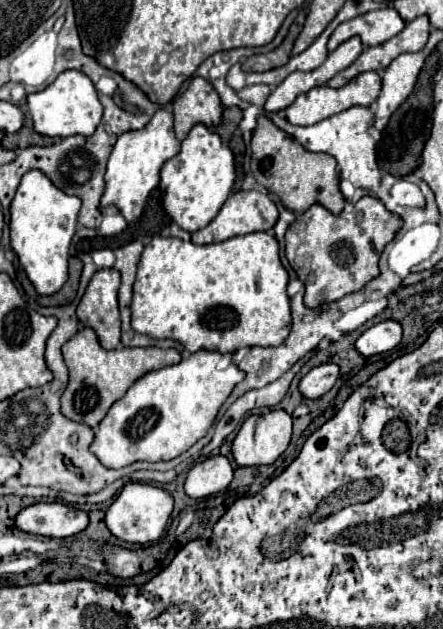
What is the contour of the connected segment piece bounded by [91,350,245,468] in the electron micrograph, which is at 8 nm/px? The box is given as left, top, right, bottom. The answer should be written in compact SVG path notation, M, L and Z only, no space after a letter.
M199 350L179 364L153 370L139 378L101 420L91 452L103 466L123 468L137 460L173 460L189 450L207 434L221 404L229 398L235 384L245 378L245 372L233 364L233 354L229 354L229 366L223 370L219 368L221 358L223 354L215 350Z

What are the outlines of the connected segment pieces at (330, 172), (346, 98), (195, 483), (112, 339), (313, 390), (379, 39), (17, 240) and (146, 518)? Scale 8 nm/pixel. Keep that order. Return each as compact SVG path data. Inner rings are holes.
M259 116L251 140L251 172L263 188L277 194L279 200L295 212L305 212L313 204L325 206L333 214L341 214L345 198L339 190L337 160L329 154L315 154L305 150L295 138L287 136L267 116Z
M363 72L359 76L355 76L351 82L347 82L343 88L329 88L329 86L317 86L313 90L309 90L307 94L301 94L287 110L285 110L285 118L295 124L295 126L313 126L333 114L339 114L351 106L369 106L371 102L377 100L381 92L381 78L377 72Z
M211 456L195 464L185 480L185 494L189 498L205 498L223 492L233 480L233 468L225 456Z
M103 268L91 278L87 292L83 294L77 316L81 324L93 328L105 350L121 346L121 320L117 306L117 290L121 274L115 268Z
M333 362L327 364L319 364L315 368L311 368L299 382L299 392L305 398L321 398L325 392L329 392L333 388L333 384L339 378L339 366Z
M395 8L371 10L367 14L361 14L353 20L339 24L329 38L327 48L335 50L339 44L349 40L351 36L361 36L363 46L379 46L387 42L389 38L397 36L403 28L405 28L405 22L401 20L399 12L395 12Z
M29 170L21 178L17 194L10 205L10 247L17 254L37 294L41 296L59 292L67 282L69 246L75 234L79 208L81 200L77 196L67 196L65 192L55 188L41 170Z
M129 482L129 484L125 484L125 488L117 496L117 500L109 506L109 510L105 514L105 522L107 522L107 528L119 540L125 540L131 544L147 544L147 542L159 540L159 536L163 534L163 530L167 526L171 512L173 512L173 498L169 492L165 492L163 488L151 486L151 484Z

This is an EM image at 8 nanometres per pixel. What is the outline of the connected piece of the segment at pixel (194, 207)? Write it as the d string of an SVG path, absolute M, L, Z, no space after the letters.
M203 124L191 128L189 136L181 144L181 152L165 162L161 168L161 192L165 212L183 228L193 234L195 230L205 228L221 210L235 182L235 162L233 152L223 140L209 132Z

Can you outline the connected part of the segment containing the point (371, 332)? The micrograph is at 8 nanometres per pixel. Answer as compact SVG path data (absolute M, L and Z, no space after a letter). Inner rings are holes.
M383 320L383 322L371 326L369 330L365 330L357 338L355 348L361 356L367 358L367 356L389 352L399 342L401 342L401 324L395 320Z

